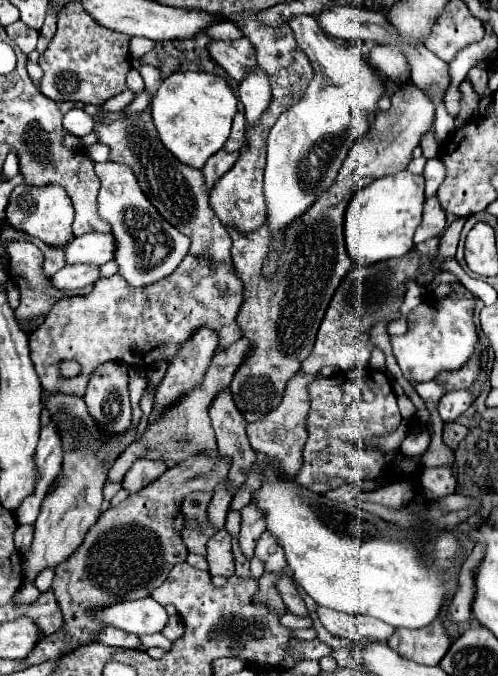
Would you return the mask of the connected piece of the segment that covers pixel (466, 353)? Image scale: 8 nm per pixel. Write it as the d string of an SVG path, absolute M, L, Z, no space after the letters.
M461 287L447 297L433 303L433 317L417 317L413 321L407 319L407 333L391 335L393 355L401 367L401 373L411 383L433 381L443 371L457 371L475 351L479 341L477 327L473 321L475 295Z

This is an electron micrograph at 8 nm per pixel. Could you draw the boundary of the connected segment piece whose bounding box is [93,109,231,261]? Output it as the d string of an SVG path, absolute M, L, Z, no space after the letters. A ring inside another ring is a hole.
M139 111L129 113L123 119L117 119L113 123L101 123L99 115L95 119L95 135L99 143L107 145L111 149L109 161L125 163L133 169L139 187L143 189L145 197L151 201L151 205L157 209L157 213L169 221L173 227L181 229L191 239L191 255L207 255L217 261L229 261L231 259L231 237L219 217L215 215L211 203L209 203L209 189L205 185L203 173L199 169L193 169L185 163L181 163L177 157L173 157L161 143L159 133L153 125L151 111Z

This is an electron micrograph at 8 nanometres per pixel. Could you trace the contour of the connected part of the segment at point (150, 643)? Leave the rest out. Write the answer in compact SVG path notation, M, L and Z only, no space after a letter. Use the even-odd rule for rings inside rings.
M159 633L159 635L143 635L143 637L141 637L141 643L143 643L143 647L147 647L147 649L149 649L149 647L161 647L161 649L167 649L167 651L169 651L171 645L173 645L173 643L171 643L169 639L165 639L161 633Z

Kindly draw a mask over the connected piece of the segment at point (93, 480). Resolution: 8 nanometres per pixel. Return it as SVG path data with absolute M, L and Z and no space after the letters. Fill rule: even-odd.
M49 393L45 397L45 405L51 413L51 421L59 427L59 433L63 435L63 477L59 481L59 487L55 487L55 491L49 493L41 505L41 513L35 521L33 543L29 551L23 553L23 583L33 583L43 569L61 565L77 551L77 547L85 539L85 533L101 513L107 469L113 465L115 457L127 447L127 443L135 439L135 431L123 433L115 439L107 439L93 455L91 449L99 443L101 435L99 431L95 431L95 423L91 423L91 415L83 399L63 393Z

